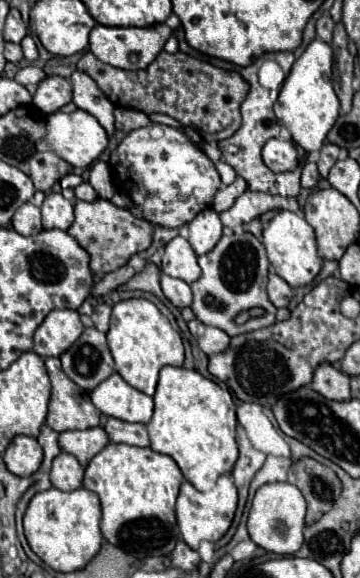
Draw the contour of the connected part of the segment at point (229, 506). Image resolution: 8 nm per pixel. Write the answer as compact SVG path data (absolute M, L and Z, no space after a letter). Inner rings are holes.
M223 475L217 481L217 485L207 493L197 491L189 481L183 481L179 497L177 497L177 525L179 525L183 541L191 549L199 549L201 541L211 541L211 543L219 541L231 527L235 509L237 509L237 489L235 489L231 477Z

